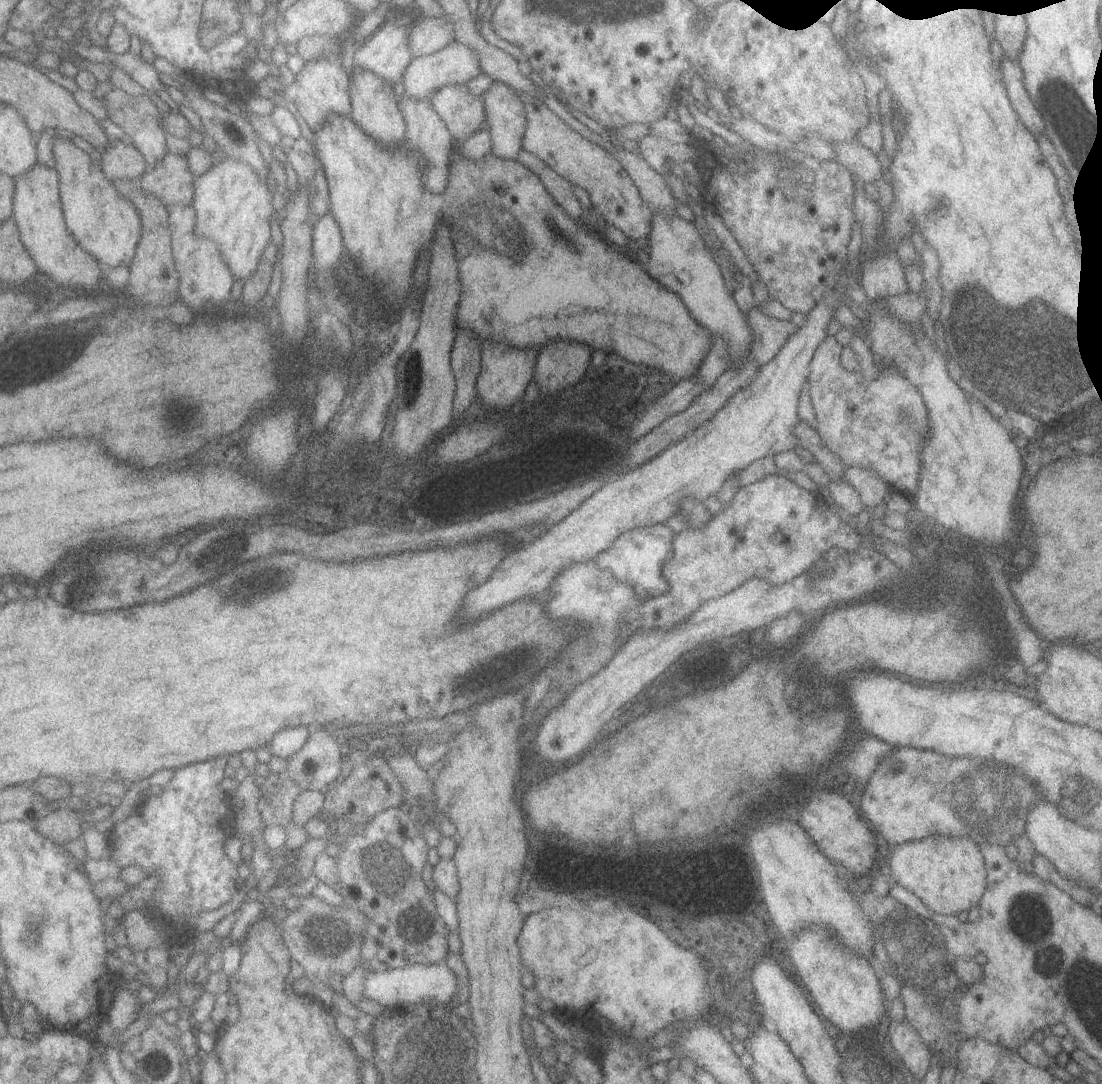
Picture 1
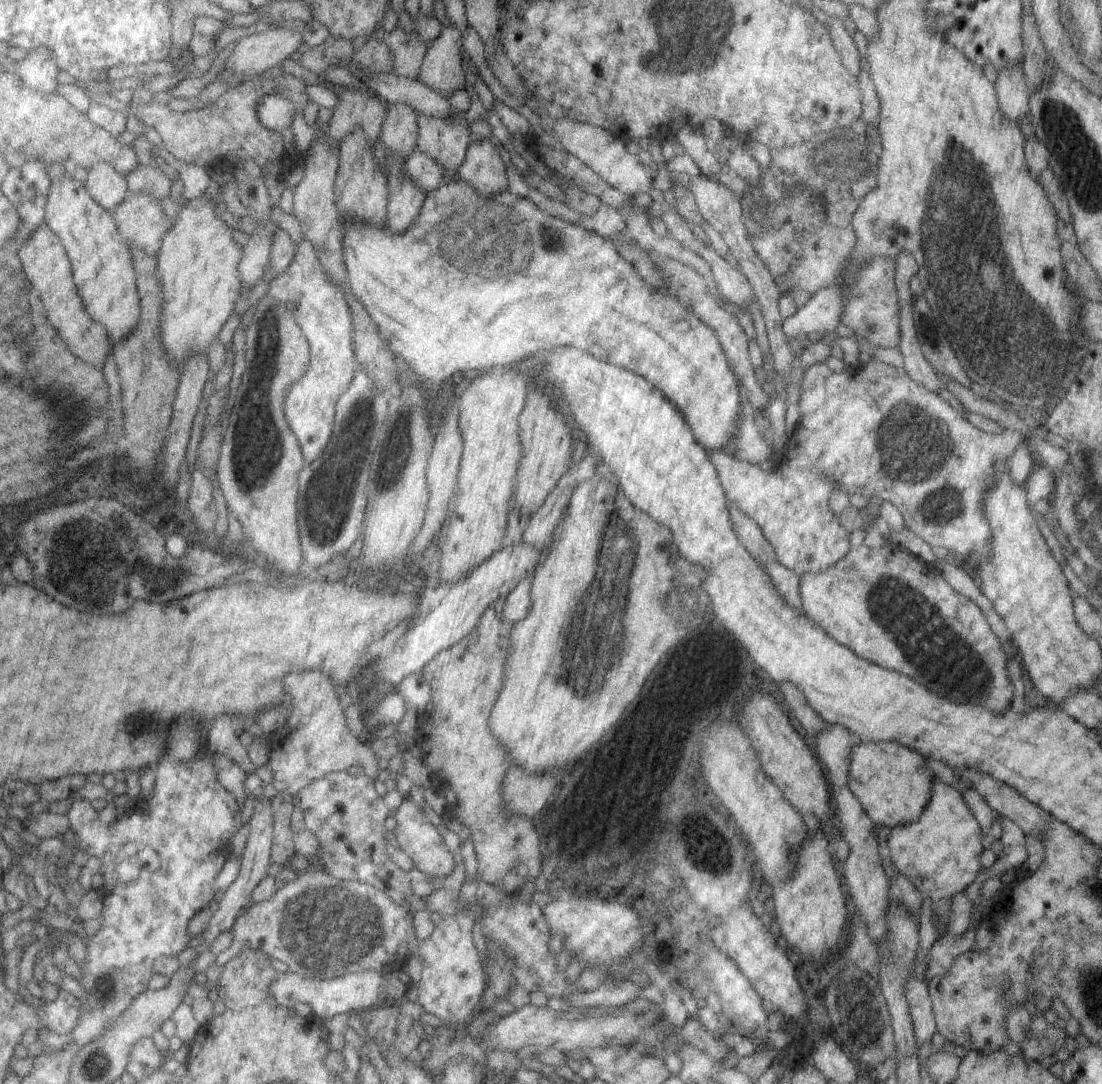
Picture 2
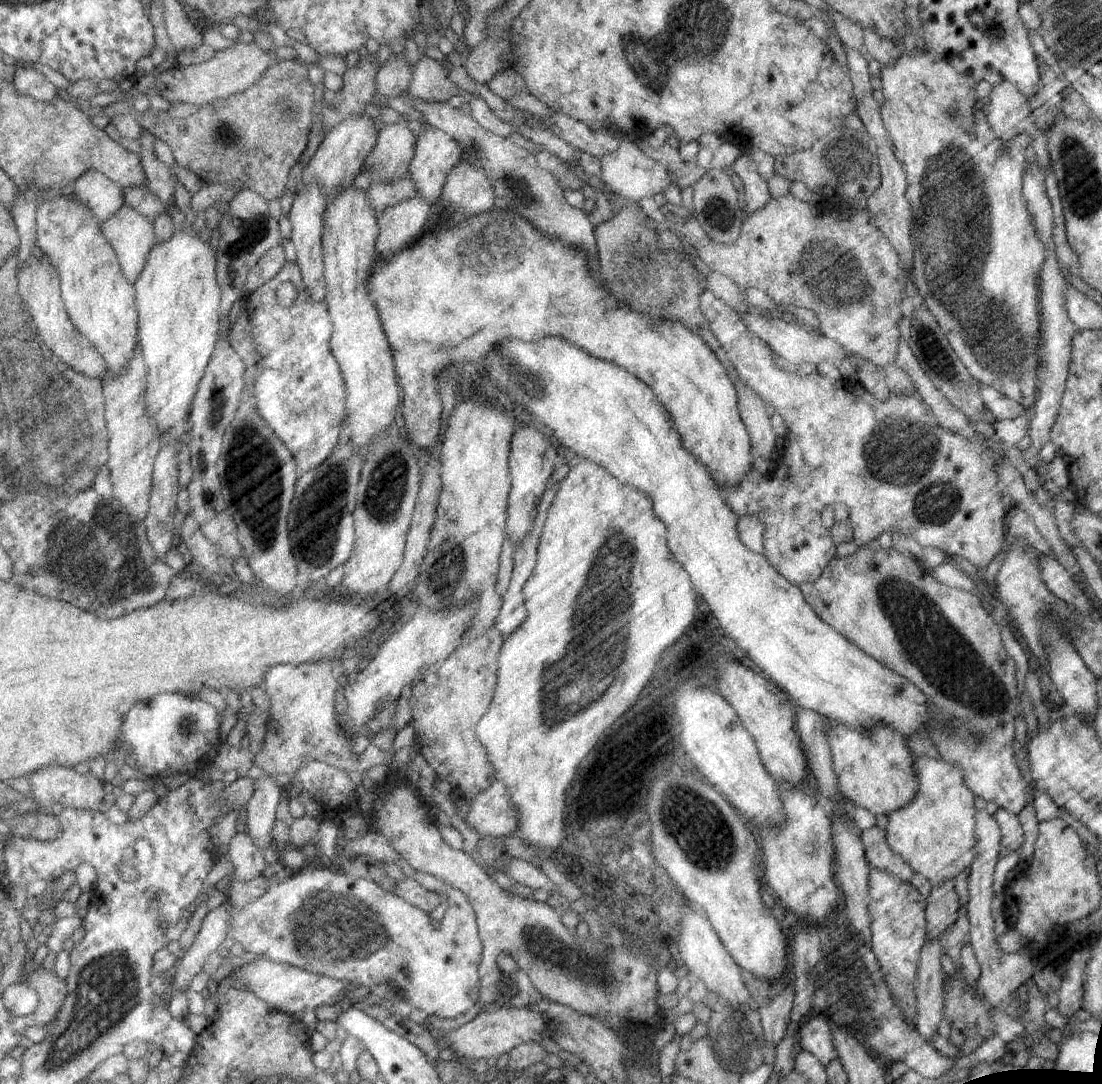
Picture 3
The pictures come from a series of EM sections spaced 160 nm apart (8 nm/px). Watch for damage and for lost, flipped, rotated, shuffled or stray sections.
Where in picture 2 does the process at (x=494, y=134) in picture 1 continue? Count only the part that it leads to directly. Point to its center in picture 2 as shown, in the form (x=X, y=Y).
(x=483, y=168)

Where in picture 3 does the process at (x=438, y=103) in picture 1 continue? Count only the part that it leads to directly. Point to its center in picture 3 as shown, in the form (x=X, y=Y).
(x=436, y=153)

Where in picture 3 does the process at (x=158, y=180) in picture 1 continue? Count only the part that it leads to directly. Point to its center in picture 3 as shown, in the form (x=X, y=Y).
(x=134, y=236)

